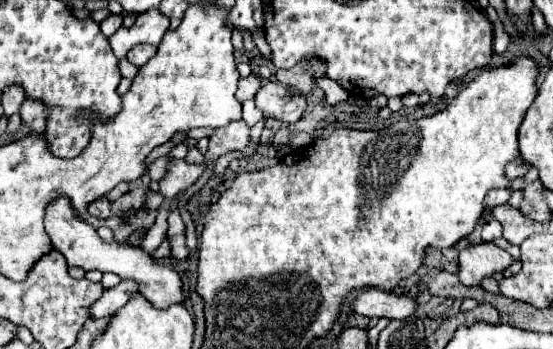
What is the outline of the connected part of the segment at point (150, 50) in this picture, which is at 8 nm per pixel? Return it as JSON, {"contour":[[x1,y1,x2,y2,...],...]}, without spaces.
{"contour":[[138,44,134,46,130,52,128,52,128,60,134,64,134,66,144,66,154,54,156,54,156,46,150,46,150,44]]}

